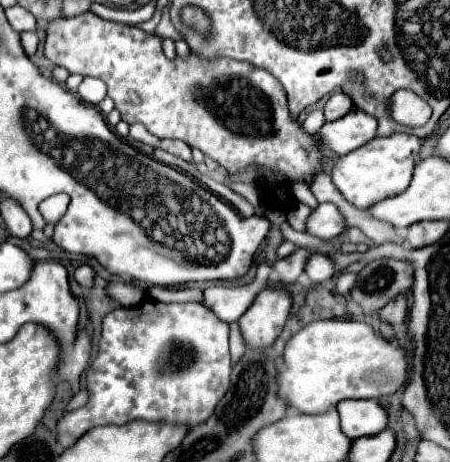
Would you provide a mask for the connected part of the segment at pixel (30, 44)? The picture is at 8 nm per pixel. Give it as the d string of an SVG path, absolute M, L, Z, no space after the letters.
M23 32L21 34L21 46L23 46L27 56L33 56L37 52L37 44L39 44L37 34L33 34L33 32Z

